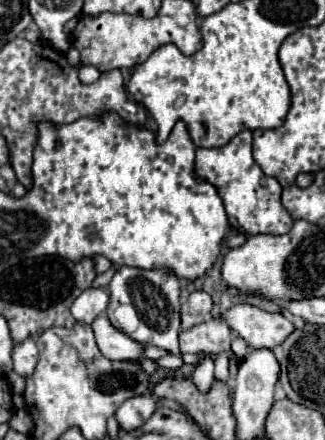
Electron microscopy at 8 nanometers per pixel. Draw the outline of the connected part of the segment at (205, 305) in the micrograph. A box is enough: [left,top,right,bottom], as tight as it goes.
[181,290,213,330]

